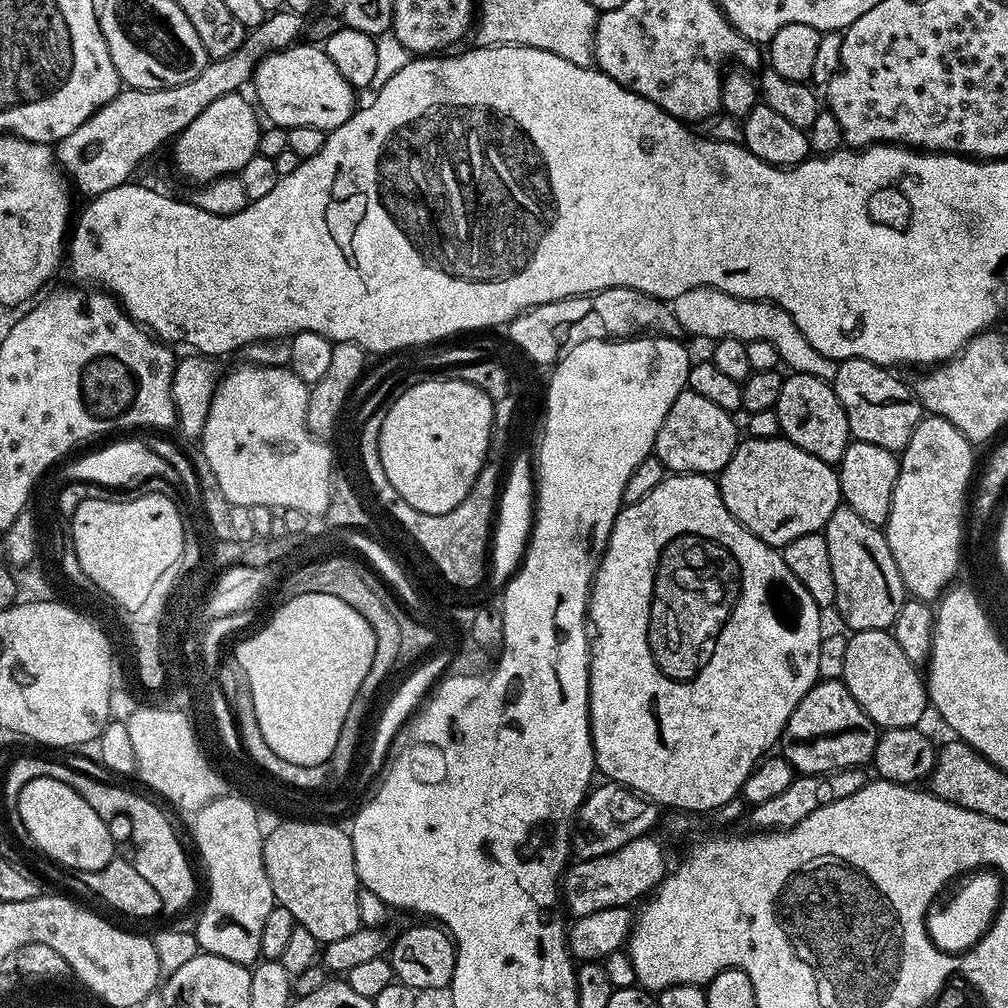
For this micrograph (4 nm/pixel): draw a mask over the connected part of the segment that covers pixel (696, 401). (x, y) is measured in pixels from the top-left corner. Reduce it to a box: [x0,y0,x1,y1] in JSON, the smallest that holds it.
[654,391,738,474]

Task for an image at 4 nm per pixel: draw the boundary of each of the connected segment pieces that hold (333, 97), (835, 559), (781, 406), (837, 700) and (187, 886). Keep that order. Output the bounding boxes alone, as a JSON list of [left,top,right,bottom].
[[254,42,358,130],[822,506,906,632],[774,372,850,465],[778,679,879,775],[58,762,196,912]]

